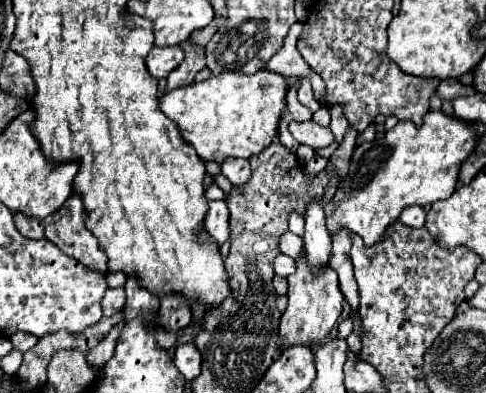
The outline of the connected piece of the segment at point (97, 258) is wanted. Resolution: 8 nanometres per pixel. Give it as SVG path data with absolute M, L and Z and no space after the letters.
M72 194L64 206L43 220L45 238L54 242L64 254L90 266L92 270L106 272L106 252L100 248L94 234L84 226L86 208L80 194Z

